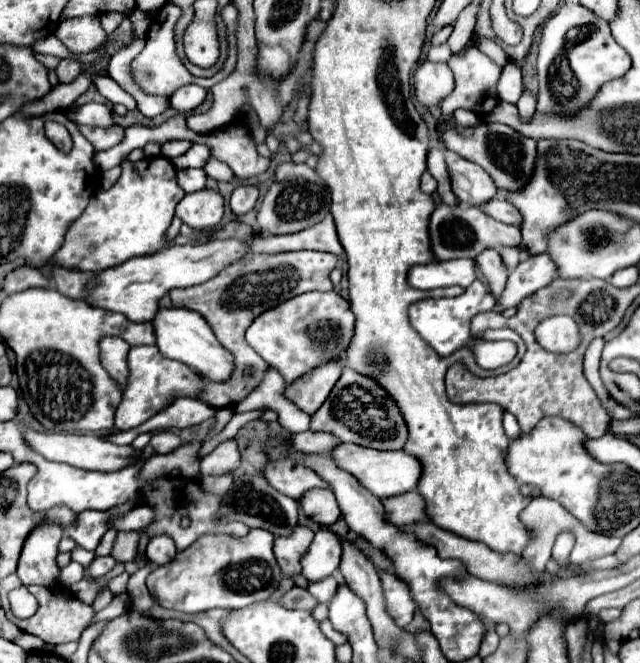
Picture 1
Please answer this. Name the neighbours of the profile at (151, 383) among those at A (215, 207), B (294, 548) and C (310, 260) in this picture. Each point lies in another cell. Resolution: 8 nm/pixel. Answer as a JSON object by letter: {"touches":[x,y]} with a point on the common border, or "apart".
{"A":"apart","B":"apart","C":{"touches":[202,385]}}

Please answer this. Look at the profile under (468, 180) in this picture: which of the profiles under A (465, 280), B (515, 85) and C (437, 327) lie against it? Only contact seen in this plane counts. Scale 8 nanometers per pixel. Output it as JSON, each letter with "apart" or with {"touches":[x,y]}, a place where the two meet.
{"A":"apart","B":"apart","C":"apart"}

